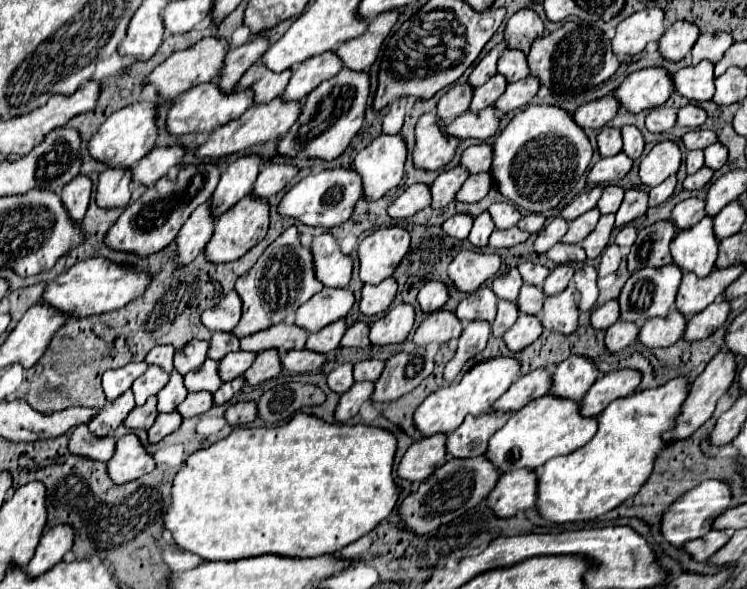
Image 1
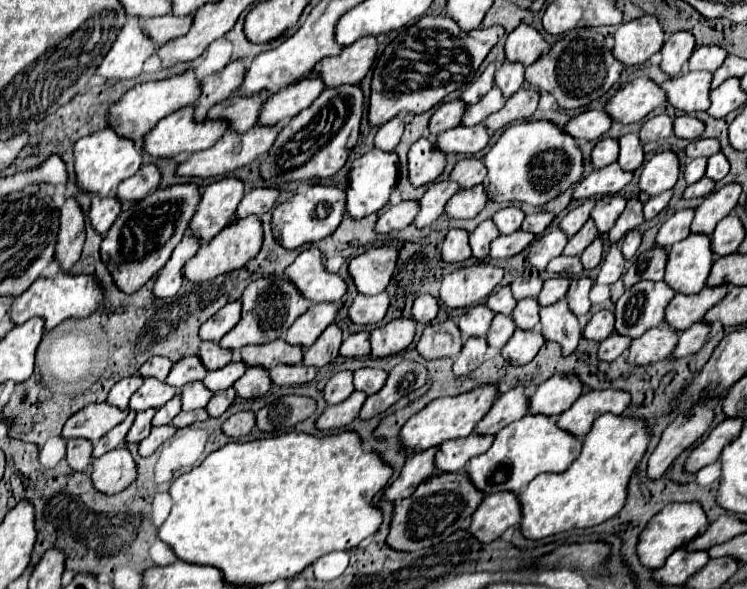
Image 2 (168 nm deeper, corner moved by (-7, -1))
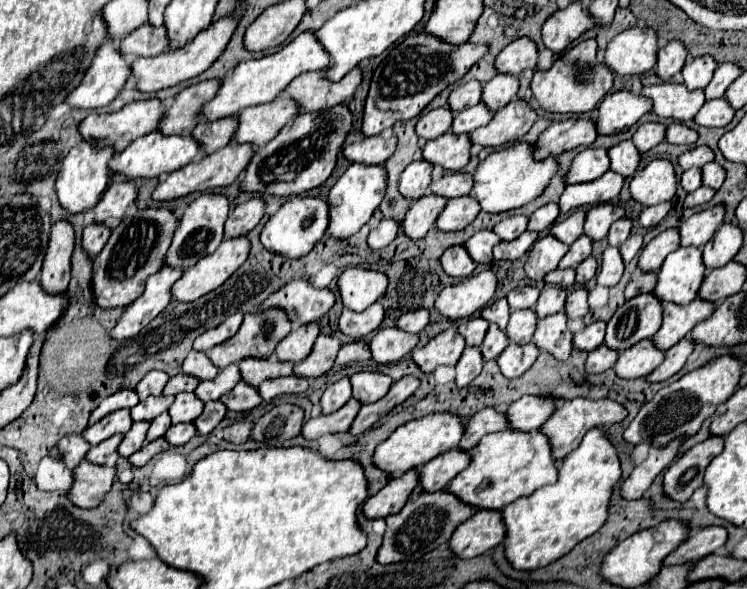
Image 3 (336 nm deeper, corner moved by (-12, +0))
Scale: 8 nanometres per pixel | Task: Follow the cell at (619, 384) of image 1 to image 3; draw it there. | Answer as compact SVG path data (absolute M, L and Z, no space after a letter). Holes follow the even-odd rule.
M580 397L580 399L562 401L562 403L558 405L556 413L554 413L540 429L548 435L548 439L550 439L550 443L552 443L552 453L554 453L554 457L556 457L556 459L564 459L568 453L572 453L572 451L580 445L582 437L584 437L592 427L596 427L596 425L610 427L612 423L622 421L626 415L628 415L626 407L620 405L620 403L616 403L616 401L612 401L612 399L592 401L592 399L582 399L582 397Z

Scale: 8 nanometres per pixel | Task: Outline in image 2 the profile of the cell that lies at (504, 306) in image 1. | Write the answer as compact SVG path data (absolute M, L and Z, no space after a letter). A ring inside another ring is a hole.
M495 316L491 322L491 328L487 332L487 344L493 350L501 350L513 332L515 332L515 324L511 322L509 316Z

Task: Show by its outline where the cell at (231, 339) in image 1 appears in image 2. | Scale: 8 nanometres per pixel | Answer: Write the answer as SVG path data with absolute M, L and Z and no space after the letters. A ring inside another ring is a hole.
M203 342L197 350L197 356L207 370L219 370L231 362L231 350L219 350L215 342Z

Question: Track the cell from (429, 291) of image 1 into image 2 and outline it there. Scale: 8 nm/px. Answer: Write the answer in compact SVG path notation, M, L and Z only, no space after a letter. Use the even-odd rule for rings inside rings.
M429 294L425 296L419 296L413 304L413 320L417 322L423 322L423 324L429 324L435 316L437 316L437 310L439 310L439 304L435 298L431 298Z

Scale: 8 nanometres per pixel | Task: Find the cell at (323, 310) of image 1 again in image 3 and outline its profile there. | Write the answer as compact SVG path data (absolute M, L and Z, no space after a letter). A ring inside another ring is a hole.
M308 323L308 325L298 325L296 329L292 329L292 333L282 339L276 347L276 355L280 361L292 361L292 363L300 363L302 359L308 357L316 337L320 333L320 323Z

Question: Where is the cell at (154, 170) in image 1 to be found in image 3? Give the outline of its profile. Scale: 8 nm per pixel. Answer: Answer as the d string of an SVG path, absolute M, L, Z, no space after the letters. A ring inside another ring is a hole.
M136 181L110 183L104 197L94 207L94 221L102 223L110 217L122 217L126 213L126 209L134 203L136 195L138 195L138 183Z

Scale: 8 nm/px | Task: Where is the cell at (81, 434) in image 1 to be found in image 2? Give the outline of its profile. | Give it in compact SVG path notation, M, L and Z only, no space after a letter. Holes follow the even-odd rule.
M85 438L67 440L67 462L75 472L85 472L89 460L93 460L91 442L87 442Z

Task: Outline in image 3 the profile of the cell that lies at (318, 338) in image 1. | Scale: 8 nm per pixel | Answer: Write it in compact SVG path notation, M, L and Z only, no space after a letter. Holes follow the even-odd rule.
M324 333L318 335L318 339L316 339L316 343L312 347L312 353L294 367L294 375L318 377L318 375L328 373L332 369L332 365L334 365L338 349L340 349L338 337L324 335Z

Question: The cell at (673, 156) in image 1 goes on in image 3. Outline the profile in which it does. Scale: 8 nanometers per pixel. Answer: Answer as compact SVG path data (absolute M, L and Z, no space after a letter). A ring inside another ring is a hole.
M656 159L630 181L632 197L644 207L668 201L676 193L676 173L668 159Z

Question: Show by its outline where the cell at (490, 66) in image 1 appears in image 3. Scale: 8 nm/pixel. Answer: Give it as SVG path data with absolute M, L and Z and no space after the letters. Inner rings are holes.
M468 81L450 93L448 105L452 111L462 111L466 107L480 103L480 99L482 99L482 83L480 81Z

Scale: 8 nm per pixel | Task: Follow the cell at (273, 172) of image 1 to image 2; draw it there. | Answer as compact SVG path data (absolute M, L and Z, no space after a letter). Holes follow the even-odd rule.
M253 188L243 196L243 200L237 206L235 218L247 218L247 216L261 216L267 210L273 208L275 200L279 196L277 188Z

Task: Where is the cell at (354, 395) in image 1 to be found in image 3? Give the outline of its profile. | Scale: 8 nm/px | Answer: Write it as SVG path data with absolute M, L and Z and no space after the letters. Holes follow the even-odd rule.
M350 399L342 409L338 409L336 413L330 415L318 415L312 417L310 421L306 421L302 425L302 435L306 439L318 439L326 433L340 433L340 431L350 431L350 425L354 421L354 417L360 411L360 401Z

